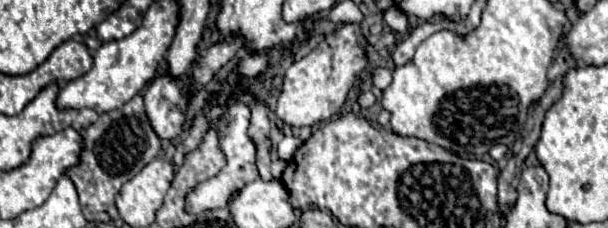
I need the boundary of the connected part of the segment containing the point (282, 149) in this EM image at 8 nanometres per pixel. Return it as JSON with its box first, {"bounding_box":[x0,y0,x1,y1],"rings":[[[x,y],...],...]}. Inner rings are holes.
{"bounding_box":[277,137,301,161],"rings":[[[283,137],[281,139],[281,143],[277,145],[277,155],[279,155],[279,159],[283,159],[283,161],[289,161],[291,157],[293,157],[293,153],[297,151],[297,147],[301,145],[301,139],[297,139],[297,137]]]}

